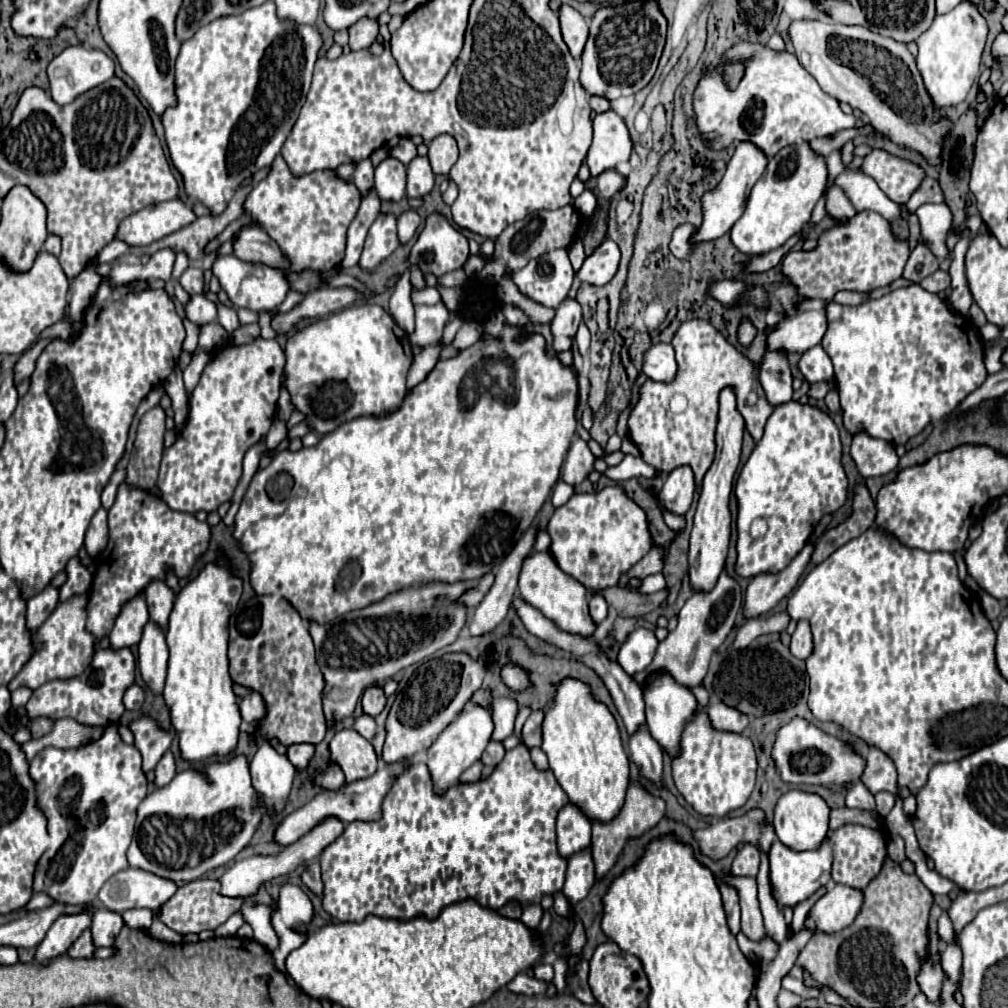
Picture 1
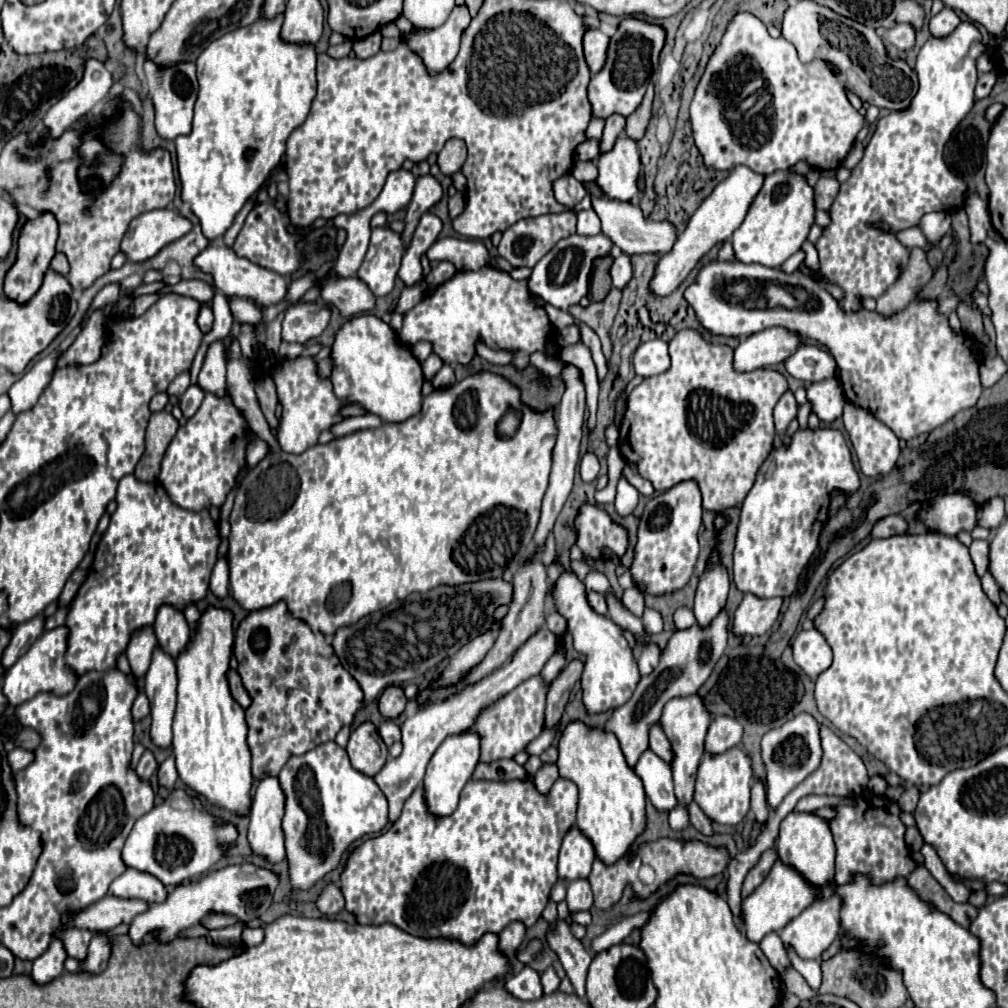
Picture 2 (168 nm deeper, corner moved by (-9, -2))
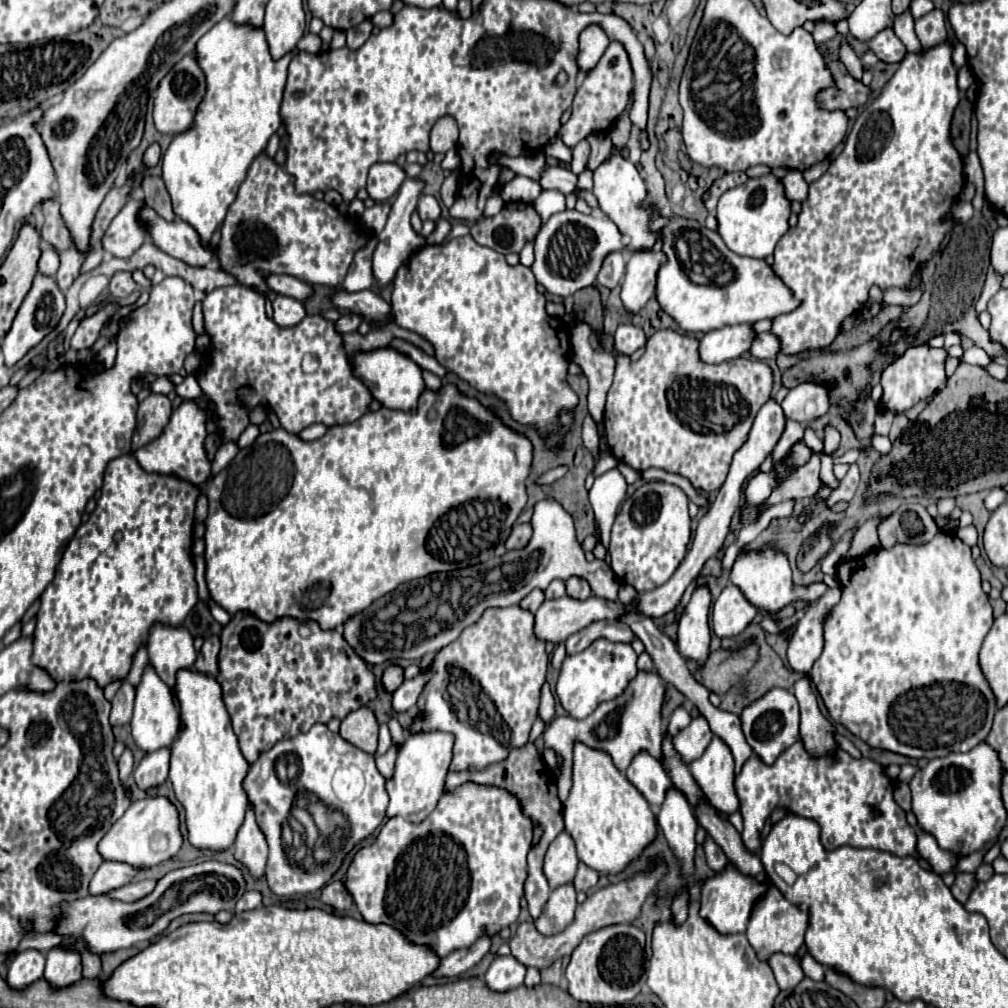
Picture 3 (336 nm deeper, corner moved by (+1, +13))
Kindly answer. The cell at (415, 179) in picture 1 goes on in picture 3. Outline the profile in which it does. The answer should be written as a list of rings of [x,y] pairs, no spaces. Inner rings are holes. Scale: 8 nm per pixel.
[[[406,177],[406,181],[402,183],[402,187],[400,187],[400,191],[398,191],[394,203],[392,203],[388,223],[386,223],[384,231],[378,235],[378,247],[374,251],[372,267],[374,267],[374,277],[376,277],[378,285],[386,285],[396,275],[402,261],[406,261],[406,257],[412,257],[414,253],[418,253],[418,249],[422,249],[426,245],[426,239],[418,237],[414,233],[414,229],[410,227],[410,217],[416,211],[416,205],[418,205],[418,199],[420,199],[420,193],[422,193],[424,185],[426,183],[418,177]]]

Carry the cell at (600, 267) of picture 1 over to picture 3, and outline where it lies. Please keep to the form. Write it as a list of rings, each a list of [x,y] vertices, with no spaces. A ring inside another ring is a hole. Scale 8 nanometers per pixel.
[[[614,251],[610,253],[610,257],[606,257],[606,261],[602,263],[602,269],[598,273],[598,285],[604,285],[608,289],[616,287],[624,275],[626,269],[626,261],[622,251]]]

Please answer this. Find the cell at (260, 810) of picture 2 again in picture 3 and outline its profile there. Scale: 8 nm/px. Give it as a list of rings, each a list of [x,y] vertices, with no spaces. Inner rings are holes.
[[[248,805],[246,817],[242,827],[238,829],[238,837],[234,843],[236,859],[242,861],[254,877],[260,877],[266,867],[268,857],[268,845],[262,829],[258,829],[258,823],[254,821],[254,807]]]

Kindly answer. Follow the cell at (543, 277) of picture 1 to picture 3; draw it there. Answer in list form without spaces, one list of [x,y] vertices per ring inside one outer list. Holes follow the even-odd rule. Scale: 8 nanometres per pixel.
[[[562,211],[552,215],[534,239],[534,263],[532,273],[548,293],[560,297],[572,297],[578,289],[594,285],[604,257],[622,249],[618,227],[606,215],[584,215],[578,211]]]

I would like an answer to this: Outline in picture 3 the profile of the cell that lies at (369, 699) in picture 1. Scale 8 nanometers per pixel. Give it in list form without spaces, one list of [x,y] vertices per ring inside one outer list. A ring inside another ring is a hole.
[[[388,665],[386,671],[384,671],[384,675],[382,675],[382,687],[384,687],[384,691],[386,691],[386,693],[394,693],[394,691],[400,687],[402,681],[404,681],[404,677],[402,677],[402,667],[398,667],[398,665]]]

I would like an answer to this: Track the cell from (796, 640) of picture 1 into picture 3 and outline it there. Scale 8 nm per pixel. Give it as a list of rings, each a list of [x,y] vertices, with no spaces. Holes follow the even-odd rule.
[[[840,587],[828,589],[820,599],[812,601],[804,617],[794,625],[794,633],[788,643],[788,663],[798,673],[808,673],[824,647],[822,623],[826,613],[840,601]]]

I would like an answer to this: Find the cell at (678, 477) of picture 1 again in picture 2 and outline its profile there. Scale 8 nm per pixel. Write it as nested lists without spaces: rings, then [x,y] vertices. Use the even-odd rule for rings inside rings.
[[[680,482],[674,488],[654,496],[644,506],[638,524],[638,542],[634,546],[634,558],[630,566],[630,574],[636,586],[642,586],[644,592],[652,596],[666,596],[686,586],[690,580],[700,544],[698,544],[698,528],[702,524],[702,506],[700,506],[700,490],[696,482]]]

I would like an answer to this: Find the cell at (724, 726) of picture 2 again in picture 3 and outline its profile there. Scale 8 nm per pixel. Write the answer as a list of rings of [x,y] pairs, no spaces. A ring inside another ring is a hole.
[[[700,715],[700,717],[692,719],[692,723],[686,729],[682,729],[672,741],[674,741],[674,749],[682,755],[682,759],[686,763],[690,763],[704,753],[704,749],[712,741],[712,737],[714,735],[710,733],[710,725],[708,725],[706,717]]]

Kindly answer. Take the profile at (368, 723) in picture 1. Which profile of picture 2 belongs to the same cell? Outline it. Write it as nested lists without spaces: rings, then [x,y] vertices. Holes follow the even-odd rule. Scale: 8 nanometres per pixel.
[[[386,720],[384,724],[380,724],[378,732],[380,732],[382,740],[386,742],[386,746],[392,746],[392,742],[396,742],[396,738],[400,740],[400,726],[394,724],[392,720]]]

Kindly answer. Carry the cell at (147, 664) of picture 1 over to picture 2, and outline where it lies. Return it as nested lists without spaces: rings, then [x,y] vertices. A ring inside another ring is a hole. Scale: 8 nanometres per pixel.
[[[156,648],[150,670],[144,680],[144,692],[150,700],[150,740],[158,748],[172,746],[172,718],[176,710],[176,664]]]

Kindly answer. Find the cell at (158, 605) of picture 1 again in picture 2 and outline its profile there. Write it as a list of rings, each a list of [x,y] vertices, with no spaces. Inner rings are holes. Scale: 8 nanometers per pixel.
[[[172,606],[160,608],[160,612],[156,616],[154,632],[158,638],[160,650],[164,650],[172,658],[176,658],[180,652],[184,652],[192,640],[184,614],[176,612],[176,608],[172,608]]]

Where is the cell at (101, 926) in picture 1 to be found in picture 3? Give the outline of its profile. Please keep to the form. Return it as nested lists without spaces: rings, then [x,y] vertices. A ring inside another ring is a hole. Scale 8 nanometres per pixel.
[[[60,945],[46,953],[44,979],[52,987],[68,987],[82,977],[82,957],[70,945]]]

